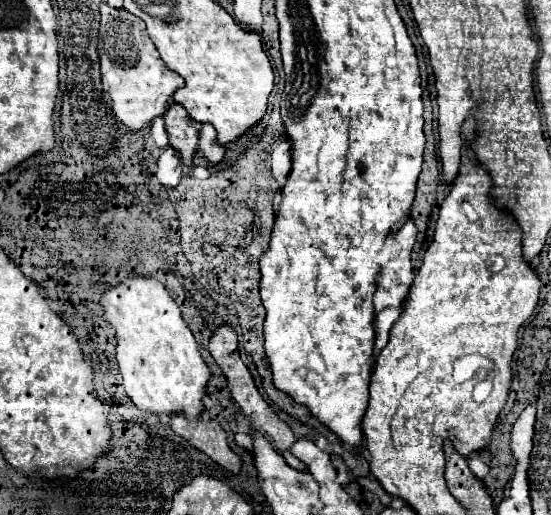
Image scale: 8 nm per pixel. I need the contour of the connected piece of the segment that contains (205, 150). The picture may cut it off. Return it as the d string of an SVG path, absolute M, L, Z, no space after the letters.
M202 124L200 126L200 142L198 142L198 152L202 156L206 156L210 162L218 164L224 158L226 148L216 140L216 130L212 128L212 124Z

